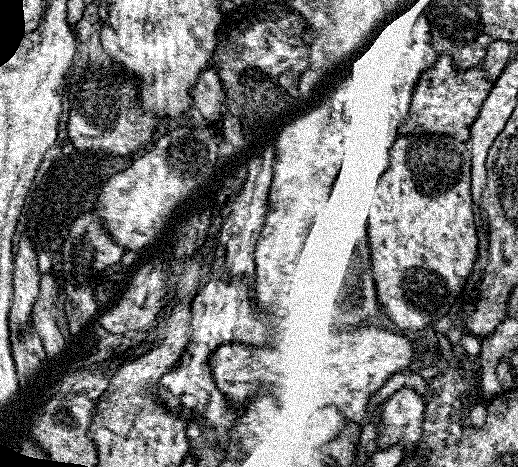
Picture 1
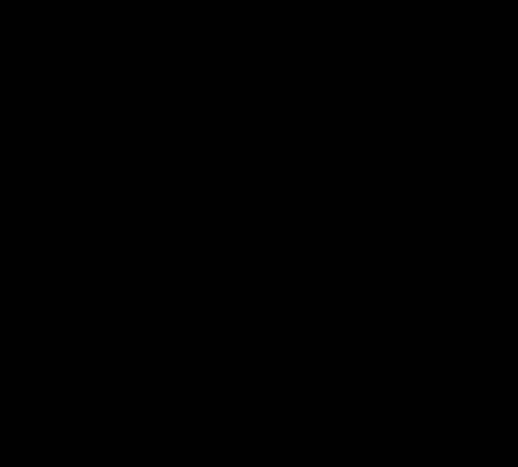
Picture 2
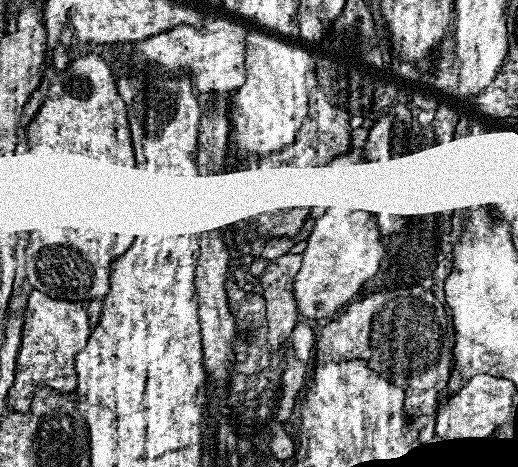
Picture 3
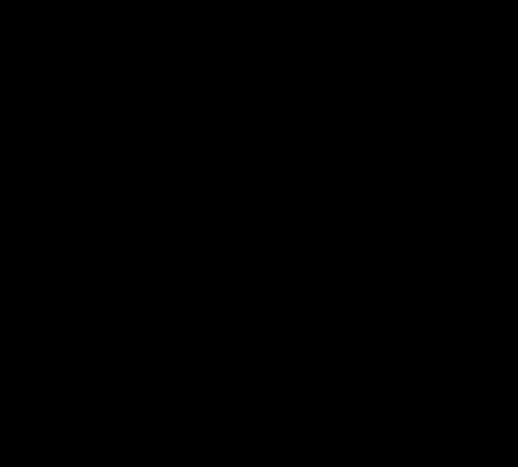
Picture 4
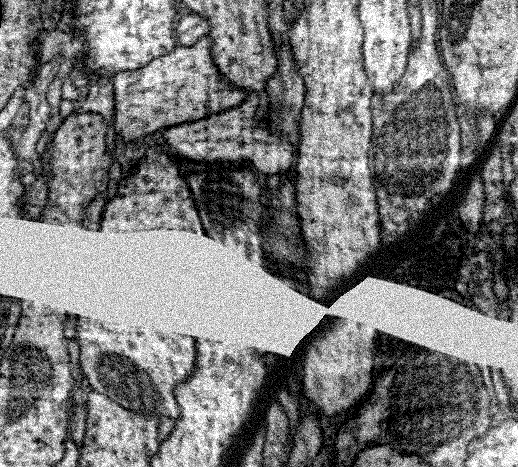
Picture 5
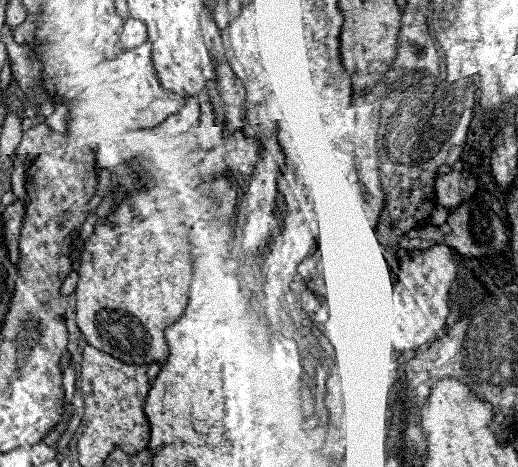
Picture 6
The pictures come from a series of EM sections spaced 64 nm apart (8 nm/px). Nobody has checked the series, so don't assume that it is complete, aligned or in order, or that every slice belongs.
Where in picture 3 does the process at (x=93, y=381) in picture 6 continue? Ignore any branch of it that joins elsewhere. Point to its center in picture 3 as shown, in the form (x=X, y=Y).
(x=53, y=334)

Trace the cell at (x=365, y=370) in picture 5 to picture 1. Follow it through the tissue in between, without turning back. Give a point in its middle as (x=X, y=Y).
(x=152, y=204)

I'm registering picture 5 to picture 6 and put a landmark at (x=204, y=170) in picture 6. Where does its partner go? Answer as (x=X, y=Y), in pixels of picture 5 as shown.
(x=222, y=164)

